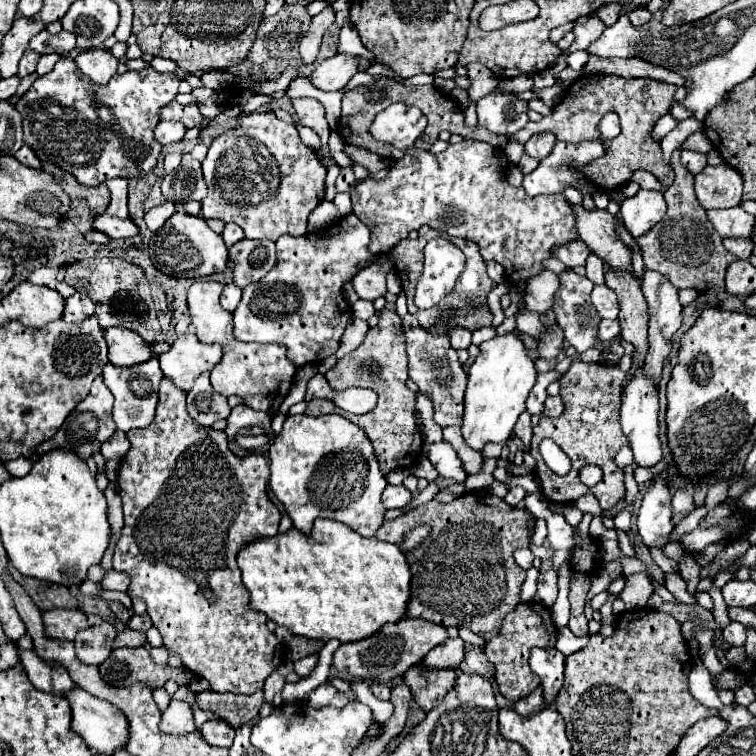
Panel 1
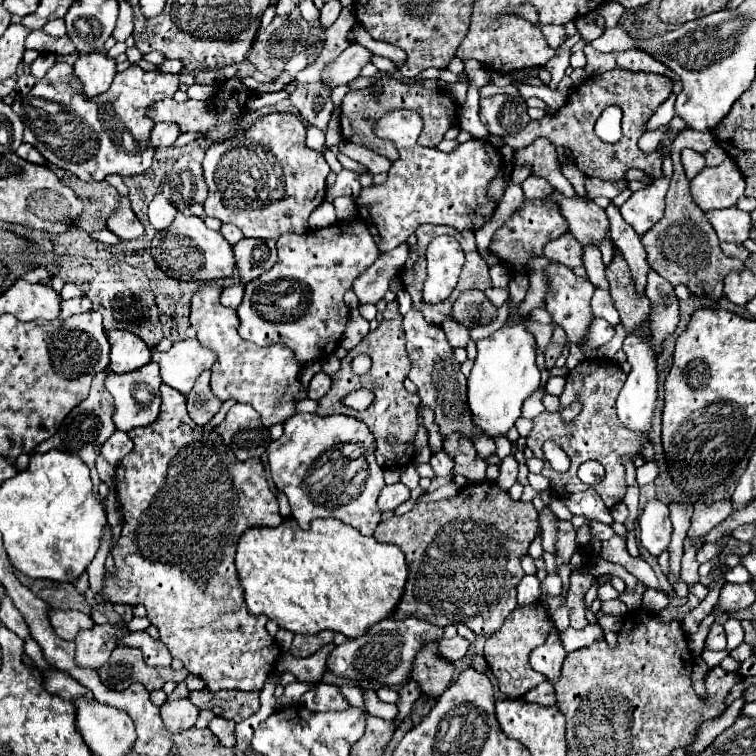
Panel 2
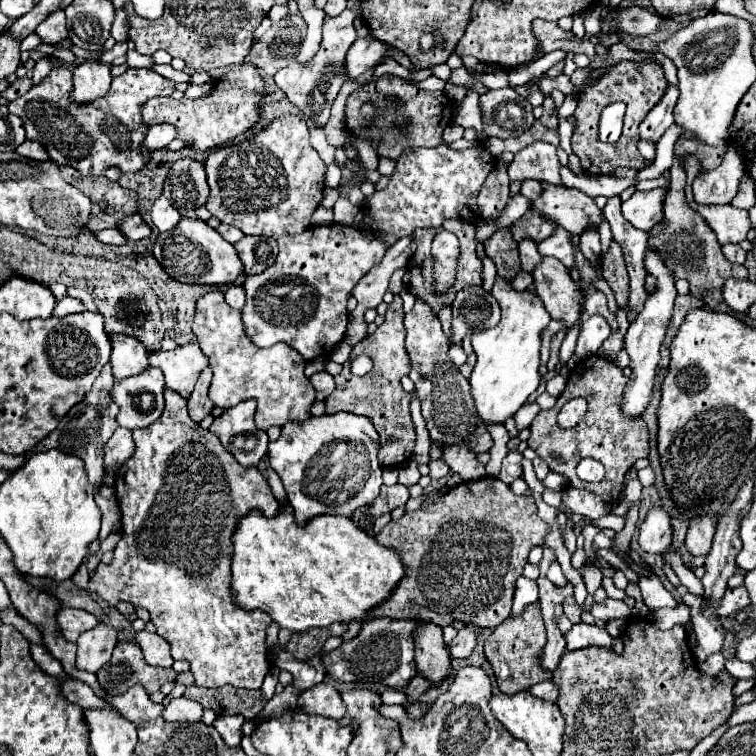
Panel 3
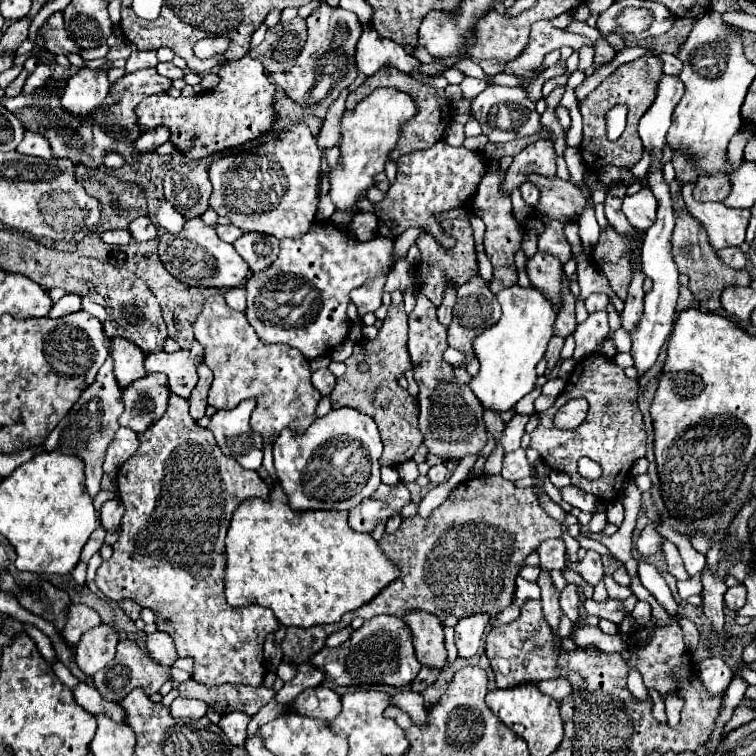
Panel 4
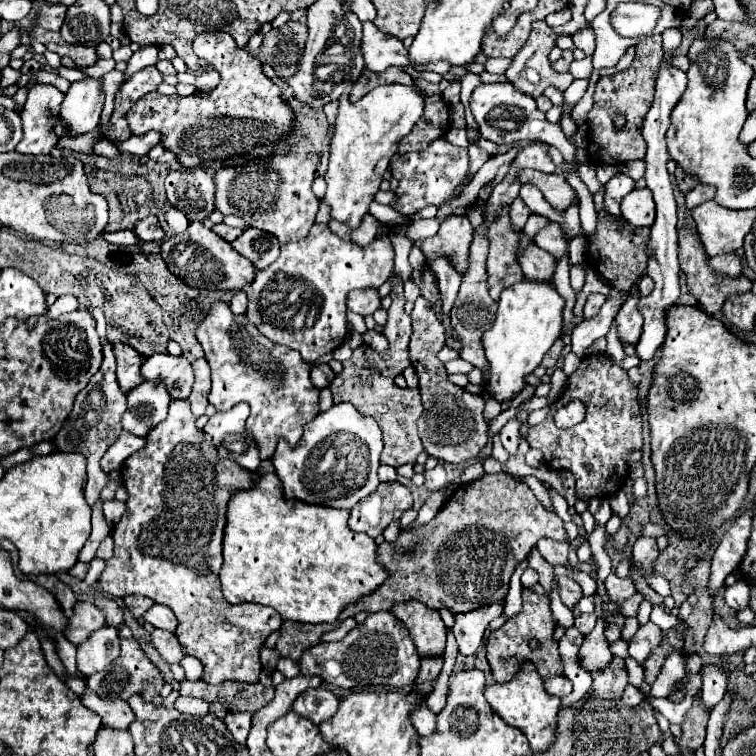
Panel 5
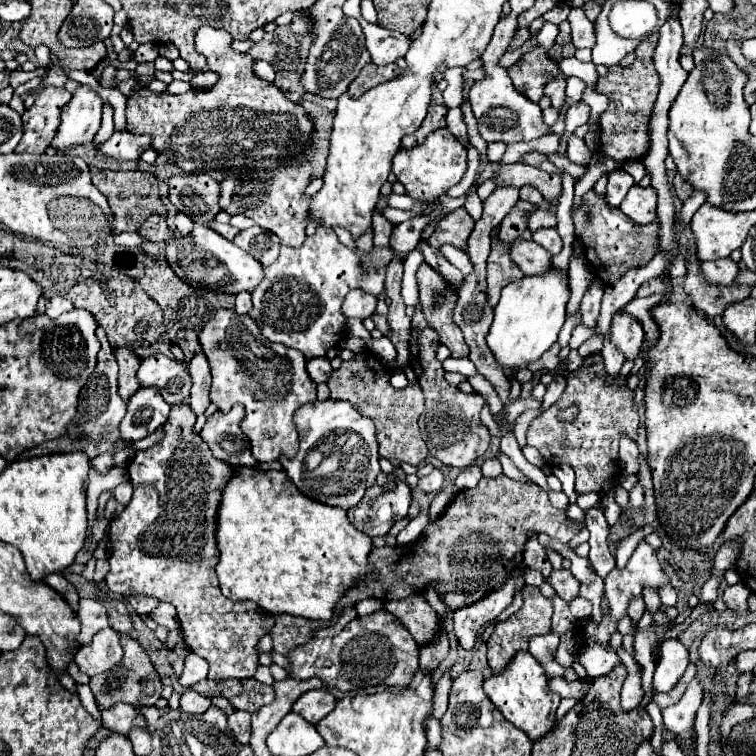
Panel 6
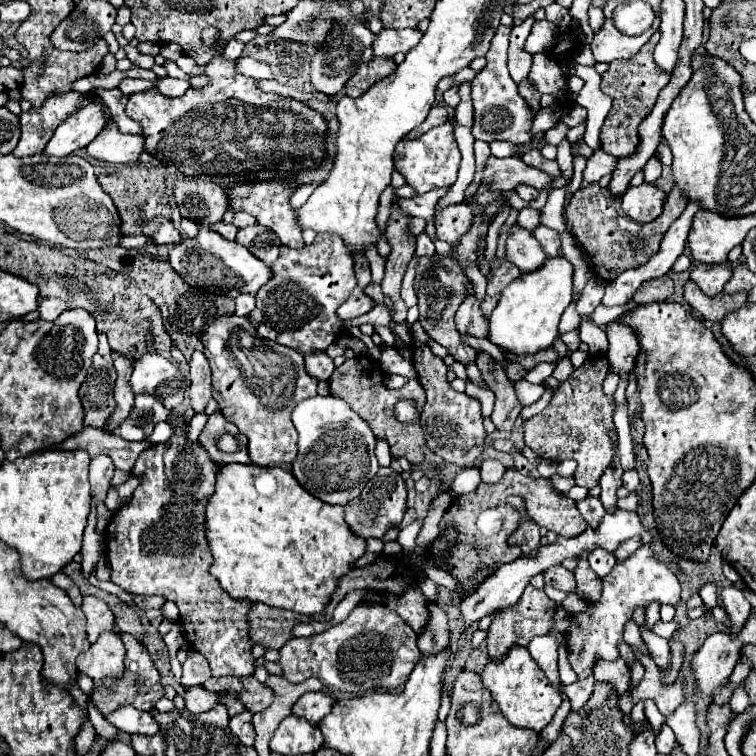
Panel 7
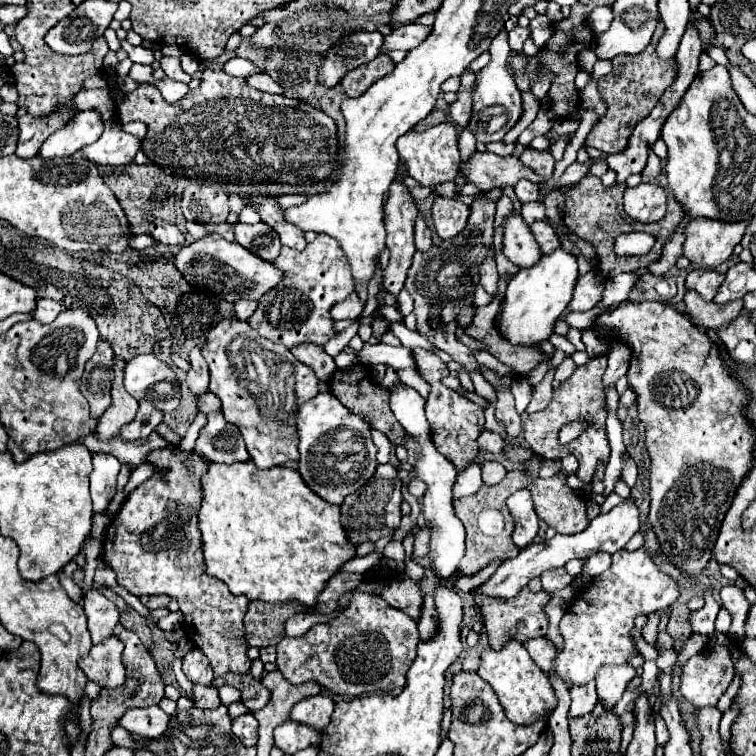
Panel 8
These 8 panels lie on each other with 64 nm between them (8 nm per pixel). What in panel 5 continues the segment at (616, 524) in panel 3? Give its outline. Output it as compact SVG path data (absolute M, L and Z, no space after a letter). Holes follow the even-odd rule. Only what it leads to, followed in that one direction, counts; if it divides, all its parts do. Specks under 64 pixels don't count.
M620 488L618 492L614 492L608 500L610 500L610 506L612 506L614 512L618 512L620 516L626 516L626 514L628 514L628 510L630 510L630 502L628 502L626 492L624 492L622 488Z

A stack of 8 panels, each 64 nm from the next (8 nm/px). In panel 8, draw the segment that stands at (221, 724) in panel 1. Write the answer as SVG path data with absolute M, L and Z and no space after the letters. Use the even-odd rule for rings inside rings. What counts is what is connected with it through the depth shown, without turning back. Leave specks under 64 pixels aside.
M250 712L232 720L232 730L244 746L254 746L254 742L258 740L258 722Z

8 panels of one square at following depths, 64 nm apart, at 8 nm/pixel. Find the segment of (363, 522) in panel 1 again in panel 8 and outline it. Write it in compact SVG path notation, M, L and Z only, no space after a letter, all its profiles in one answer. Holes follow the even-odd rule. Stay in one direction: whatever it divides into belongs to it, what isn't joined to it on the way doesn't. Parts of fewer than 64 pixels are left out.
M320 392L312 400L304 402L298 410L298 434L300 434L300 466L304 482L326 502L342 504L342 500L364 486L376 472L376 446L370 438L368 426L360 416L352 414L334 394Z

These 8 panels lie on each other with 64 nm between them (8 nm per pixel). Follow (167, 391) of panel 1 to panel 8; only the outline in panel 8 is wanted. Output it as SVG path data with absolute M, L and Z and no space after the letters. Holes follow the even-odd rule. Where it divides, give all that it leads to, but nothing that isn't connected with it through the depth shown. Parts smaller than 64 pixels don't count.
M174 446L154 450L148 460L168 472L168 480L152 476L132 490L118 516L106 530L102 560L116 572L116 580L134 596L168 594L178 600L184 612L186 636L208 656L214 676L226 672L248 672L248 644L242 618L250 600L242 594L230 594L228 586L204 572L202 542L198 530L198 510L202 502L200 476L206 472L206 460L196 452L176 454Z

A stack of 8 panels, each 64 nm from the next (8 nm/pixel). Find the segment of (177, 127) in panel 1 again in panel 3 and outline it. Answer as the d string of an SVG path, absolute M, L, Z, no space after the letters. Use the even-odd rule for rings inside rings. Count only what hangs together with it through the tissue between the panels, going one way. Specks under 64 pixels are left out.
M156 124L148 128L148 134L144 138L144 148L146 150L158 150L164 148L166 144L170 144L176 138L176 130L170 124Z

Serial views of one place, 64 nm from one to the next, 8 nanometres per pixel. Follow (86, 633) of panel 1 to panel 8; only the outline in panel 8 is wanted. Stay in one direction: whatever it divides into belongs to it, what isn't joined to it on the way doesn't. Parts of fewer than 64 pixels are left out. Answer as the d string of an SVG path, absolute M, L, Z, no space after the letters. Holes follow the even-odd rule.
M116 636L106 638L102 644L92 646L90 654L78 662L88 680L100 684L102 688L118 688L124 684L126 674L120 660L124 646Z

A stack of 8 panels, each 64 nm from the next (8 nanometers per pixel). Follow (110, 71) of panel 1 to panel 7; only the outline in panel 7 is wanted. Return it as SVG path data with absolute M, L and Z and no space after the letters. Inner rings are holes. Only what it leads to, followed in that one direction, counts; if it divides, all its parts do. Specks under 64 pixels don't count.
M90 102L78 112L68 116L54 132L46 144L44 154L48 156L68 156L80 148L86 148L106 126L102 106Z

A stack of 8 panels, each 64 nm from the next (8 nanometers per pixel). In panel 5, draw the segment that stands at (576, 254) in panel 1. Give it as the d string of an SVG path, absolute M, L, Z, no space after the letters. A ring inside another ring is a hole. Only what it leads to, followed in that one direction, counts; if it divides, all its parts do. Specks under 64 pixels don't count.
M556 222L544 226L536 236L534 236L534 244L548 250L552 256L560 258L566 250L568 250L568 244L560 232L560 226Z

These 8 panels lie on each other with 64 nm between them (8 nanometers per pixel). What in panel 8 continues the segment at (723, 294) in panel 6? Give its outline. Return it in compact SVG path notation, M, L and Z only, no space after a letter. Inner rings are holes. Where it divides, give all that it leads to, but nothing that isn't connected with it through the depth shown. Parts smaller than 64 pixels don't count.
M696 292L684 294L684 314L700 328L706 330L720 330L734 318L742 314L742 300L726 302L726 304L714 304L714 302L702 302L702 298Z

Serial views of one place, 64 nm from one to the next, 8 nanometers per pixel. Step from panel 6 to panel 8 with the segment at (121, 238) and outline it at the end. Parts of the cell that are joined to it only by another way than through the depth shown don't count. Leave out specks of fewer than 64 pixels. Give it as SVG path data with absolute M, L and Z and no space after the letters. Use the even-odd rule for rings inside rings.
M150 234L132 236L132 240L130 240L130 246L132 246L132 248L136 248L136 250L144 250L144 248L150 248L150 246L154 246L154 244L156 244L156 240L154 240Z

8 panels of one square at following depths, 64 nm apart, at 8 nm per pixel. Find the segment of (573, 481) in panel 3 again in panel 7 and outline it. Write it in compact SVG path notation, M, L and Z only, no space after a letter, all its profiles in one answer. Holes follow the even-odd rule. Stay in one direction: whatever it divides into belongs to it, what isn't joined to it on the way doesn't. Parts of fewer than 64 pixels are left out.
M592 354L588 360L576 368L566 382L554 392L550 404L534 418L524 422L524 440L540 458L550 462L562 462L572 458L578 462L574 480L578 486L594 488L612 462L612 440L608 432L614 428L612 412L616 408L614 400L602 392L602 382L608 374L608 360L602 354Z

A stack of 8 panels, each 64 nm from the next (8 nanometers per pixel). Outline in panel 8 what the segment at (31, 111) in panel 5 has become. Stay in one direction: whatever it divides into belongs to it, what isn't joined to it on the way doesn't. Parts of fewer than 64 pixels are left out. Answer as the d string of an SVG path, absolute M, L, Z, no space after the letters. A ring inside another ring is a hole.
M92 88L92 90L82 90L74 98L78 110L98 110L102 120L114 116L114 104L110 98L108 88ZM58 110L50 116L44 118L34 118L30 114L24 114L18 118L18 128L20 128L20 138L18 138L18 148L16 148L16 156L20 158L30 158L36 156L42 142L54 134L56 130L60 130L66 124L66 110Z

